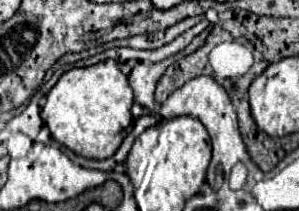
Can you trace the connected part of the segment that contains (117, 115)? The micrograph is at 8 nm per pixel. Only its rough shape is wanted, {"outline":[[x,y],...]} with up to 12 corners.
{"outline":[[113,59],[65,71],[41,119],[107,159],[131,131],[133,89]]}

